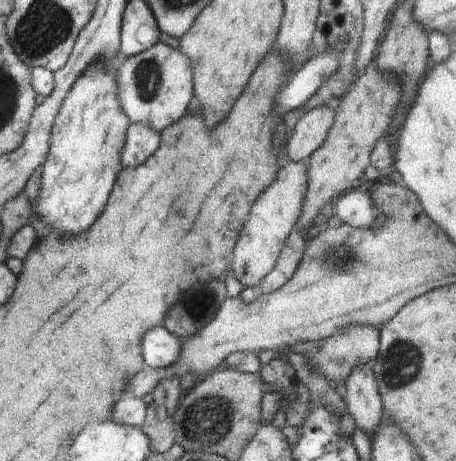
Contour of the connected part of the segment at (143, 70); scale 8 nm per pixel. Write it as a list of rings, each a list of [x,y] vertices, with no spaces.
[[[158,42],[148,50],[127,57],[122,62],[122,66],[118,68],[118,87],[122,110],[129,115],[131,124],[142,122],[160,133],[161,130],[164,130],[176,120],[184,118],[184,114],[188,110],[188,102],[192,100],[192,66],[190,66],[190,60],[179,49]]]

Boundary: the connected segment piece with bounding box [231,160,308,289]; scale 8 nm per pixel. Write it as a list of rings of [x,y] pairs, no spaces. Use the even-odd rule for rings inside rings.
[[[287,160],[280,166],[276,180],[268,186],[268,190],[264,190],[258,196],[258,202],[254,202],[248,222],[242,226],[240,230],[242,234],[238,236],[238,242],[232,250],[234,258],[232,258],[231,273],[244,288],[259,289],[262,279],[274,270],[286,238],[296,227],[298,217],[302,212],[306,186],[308,186],[308,163]]]

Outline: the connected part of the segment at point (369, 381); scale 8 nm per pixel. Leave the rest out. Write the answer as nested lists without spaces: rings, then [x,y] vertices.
[[[374,361],[358,364],[345,380],[347,411],[352,414],[355,426],[372,435],[384,421],[384,408],[374,376]]]

